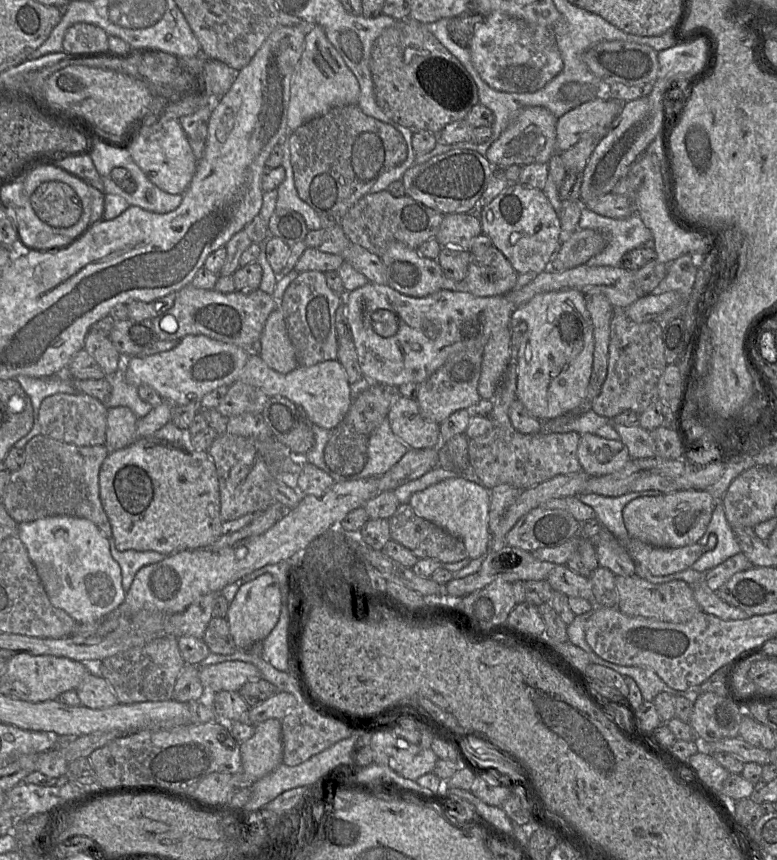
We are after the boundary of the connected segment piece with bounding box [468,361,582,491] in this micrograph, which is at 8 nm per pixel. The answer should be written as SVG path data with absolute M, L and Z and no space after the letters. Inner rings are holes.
M512 361L496 386L493 403L492 429L477 438L469 440L469 469L488 490L508 484L522 491L559 475L582 471L577 458L581 435L576 432L524 435L511 424L508 411L517 399L517 365Z

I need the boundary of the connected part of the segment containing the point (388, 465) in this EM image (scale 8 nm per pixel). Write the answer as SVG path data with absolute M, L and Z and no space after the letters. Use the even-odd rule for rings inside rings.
M388 417L372 433L368 444L368 460L363 470L351 480L379 477L390 470L409 451L409 447L392 431Z

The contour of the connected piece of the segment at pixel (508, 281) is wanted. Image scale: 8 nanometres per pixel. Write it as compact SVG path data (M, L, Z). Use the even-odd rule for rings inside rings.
M492 245L481 255L471 255L464 282L474 296L493 297L513 290L518 275L503 253Z

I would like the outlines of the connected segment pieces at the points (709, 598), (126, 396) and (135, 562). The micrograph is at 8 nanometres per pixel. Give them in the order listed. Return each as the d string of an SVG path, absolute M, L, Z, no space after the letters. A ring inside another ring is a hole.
M704 579L691 586L698 605L705 613L714 615L722 620L742 620L751 616L742 609L732 606L719 598L714 591L706 586Z
M123 367L106 378L111 385L111 393L103 403L107 409L127 407L138 418L143 418L151 411L153 406L139 397L136 386L127 382Z
M113 536L109 538L111 555L118 562L122 573L122 586L127 593L138 571L148 565L155 564L165 559L165 555L156 551L119 551L116 548Z

